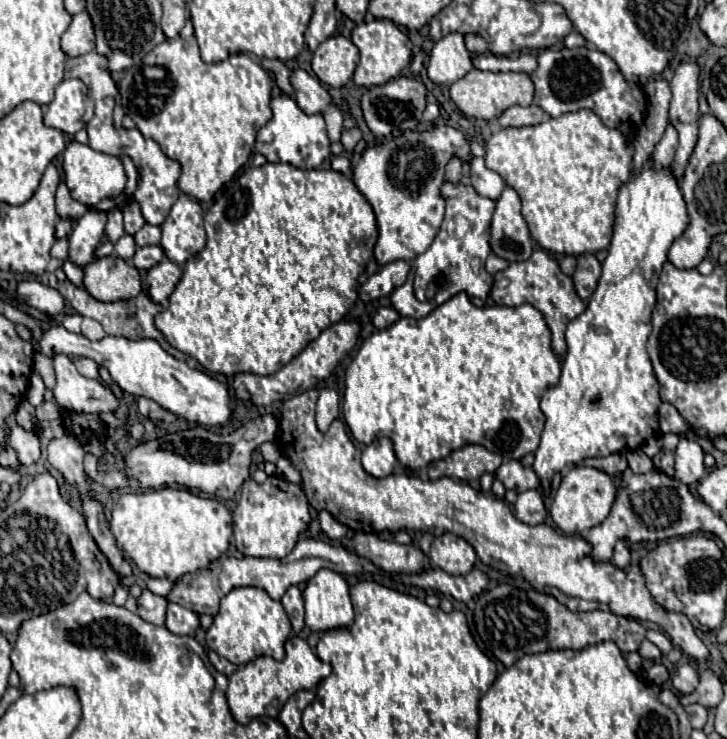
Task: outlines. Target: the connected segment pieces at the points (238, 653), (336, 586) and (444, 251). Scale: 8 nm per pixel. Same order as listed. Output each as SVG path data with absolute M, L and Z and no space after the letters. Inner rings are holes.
M236 587L222 597L220 611L214 617L212 627L206 631L206 645L234 665L246 665L262 655L280 661L284 657L284 643L290 633L292 627L280 601L270 599L268 593L258 587Z
M320 569L302 591L306 625L312 631L326 631L332 627L348 627L354 619L348 583L336 571Z
M444 183L442 195L446 199L446 217L434 237L432 245L414 259L408 281L392 291L392 307L402 317L424 317L450 297L466 291L470 301L482 307L492 289L492 275L484 269L486 257L492 253L488 245L488 227L494 211L494 201L480 197L474 187ZM476 259L476 267L472 261Z

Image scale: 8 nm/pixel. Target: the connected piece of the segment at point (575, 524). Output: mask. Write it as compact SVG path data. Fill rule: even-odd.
M576 465L562 477L550 507L550 517L564 533L584 533L590 527L600 525L608 517L614 497L616 497L616 485L604 471L586 465Z

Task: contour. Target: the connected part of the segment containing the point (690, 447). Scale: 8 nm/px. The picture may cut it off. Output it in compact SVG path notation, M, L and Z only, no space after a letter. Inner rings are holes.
M682 437L674 455L676 455L676 475L674 477L686 485L696 485L706 473L706 467L702 461L704 451L698 445L698 441Z

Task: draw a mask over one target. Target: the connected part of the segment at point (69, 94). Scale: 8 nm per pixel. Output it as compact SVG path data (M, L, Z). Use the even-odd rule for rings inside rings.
M64 79L56 87L56 97L48 105L44 125L60 129L68 135L84 129L94 115L94 101L88 87L80 79Z

